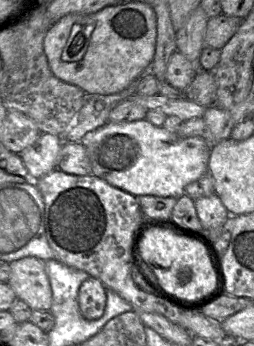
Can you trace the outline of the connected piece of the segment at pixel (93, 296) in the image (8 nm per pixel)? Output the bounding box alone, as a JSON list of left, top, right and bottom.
[78,276,107,320]

